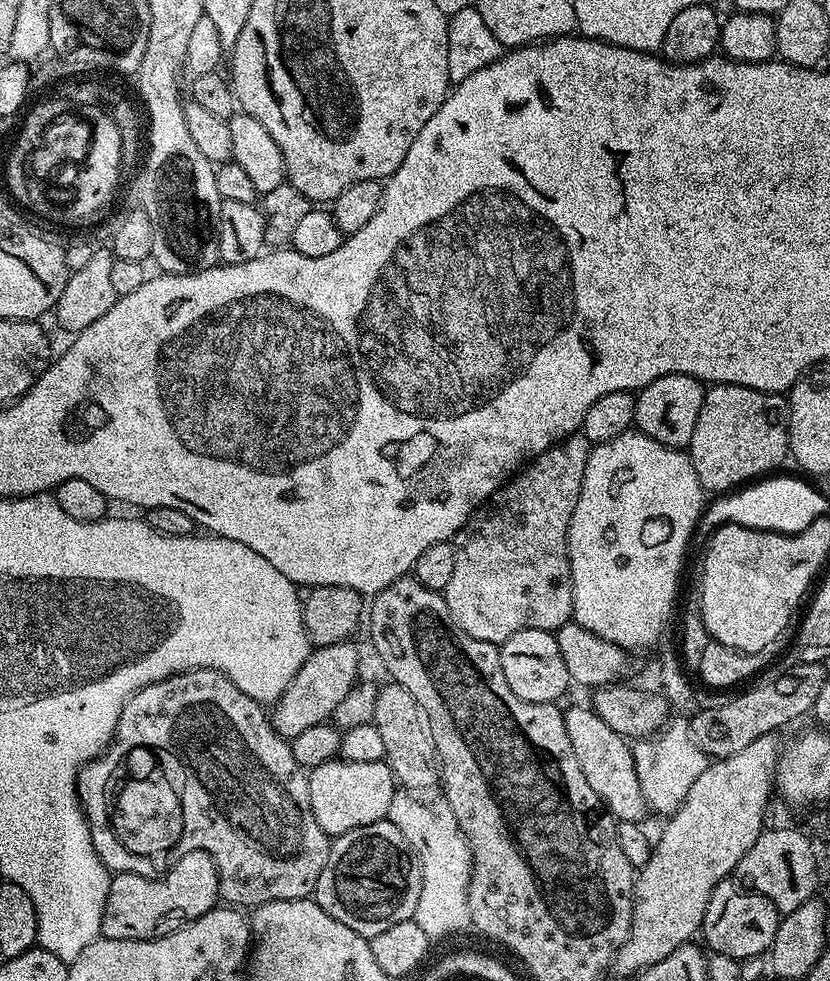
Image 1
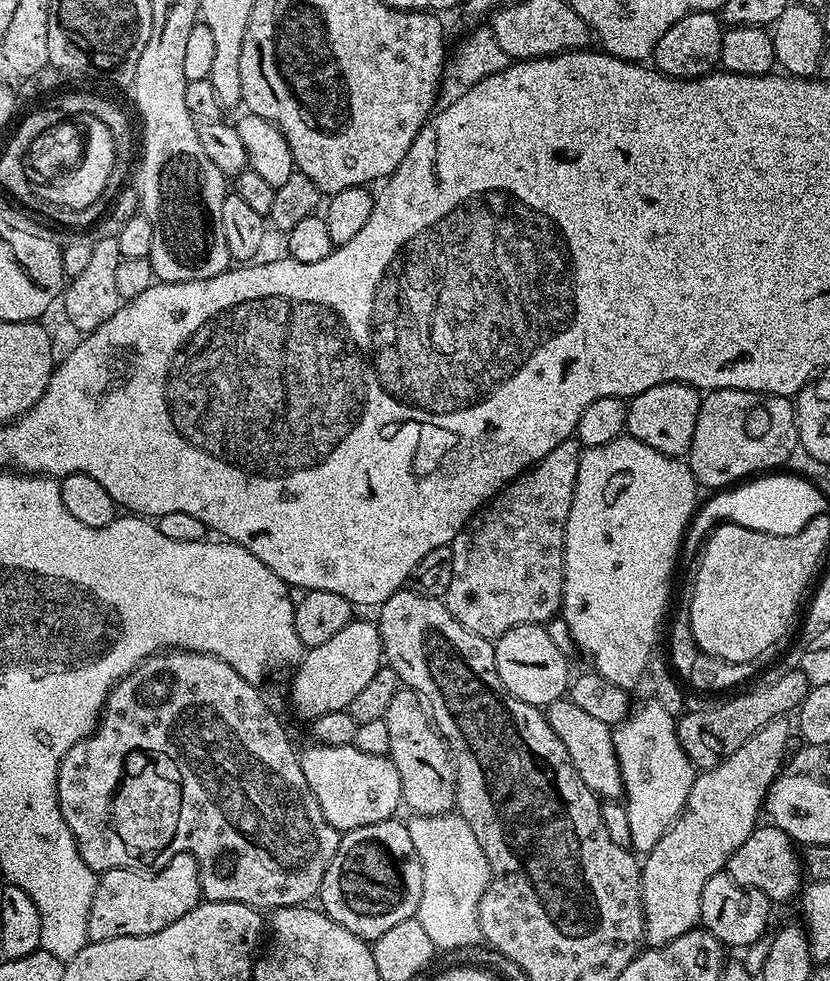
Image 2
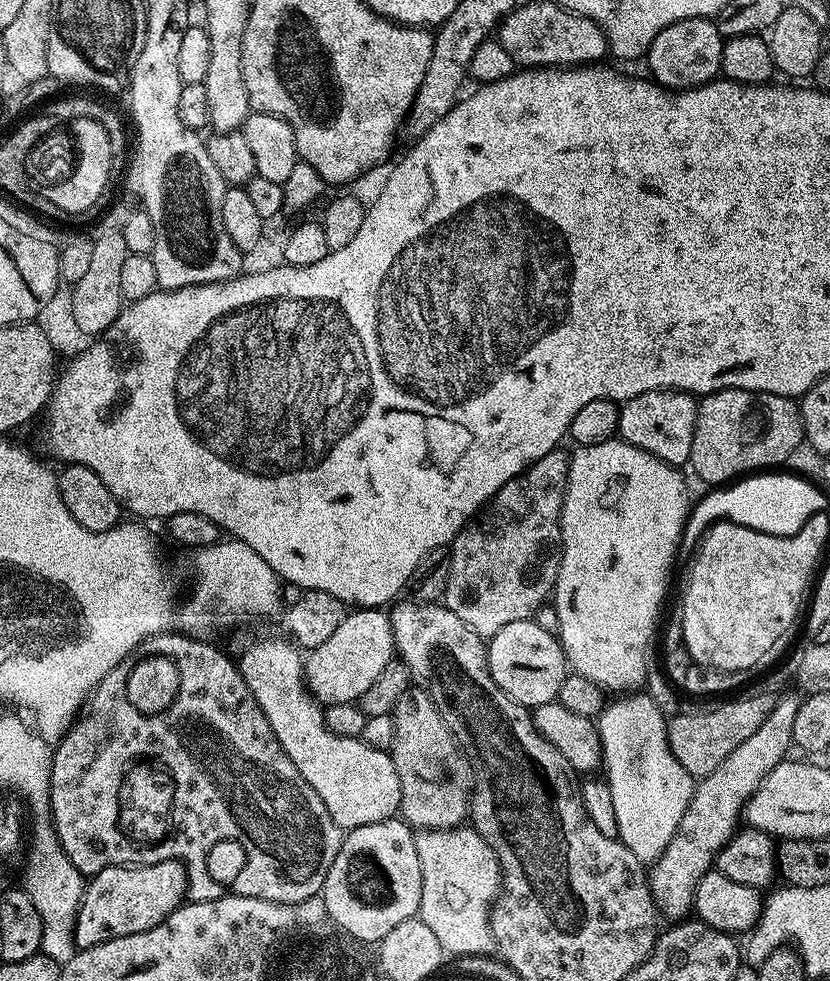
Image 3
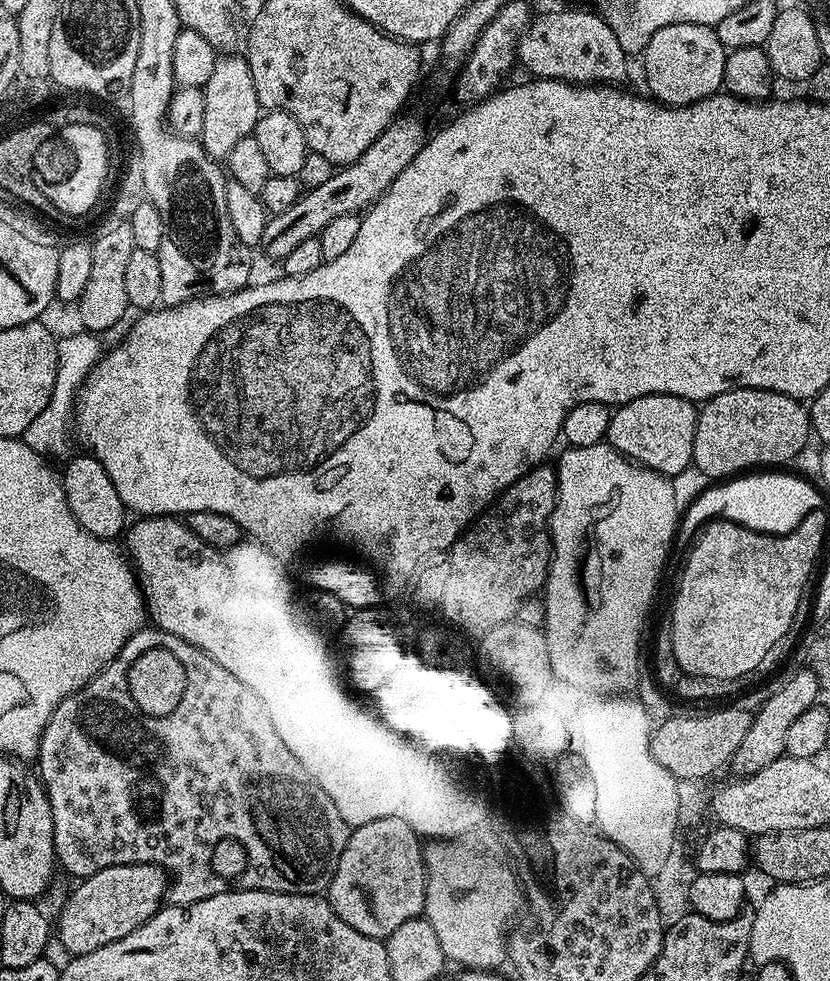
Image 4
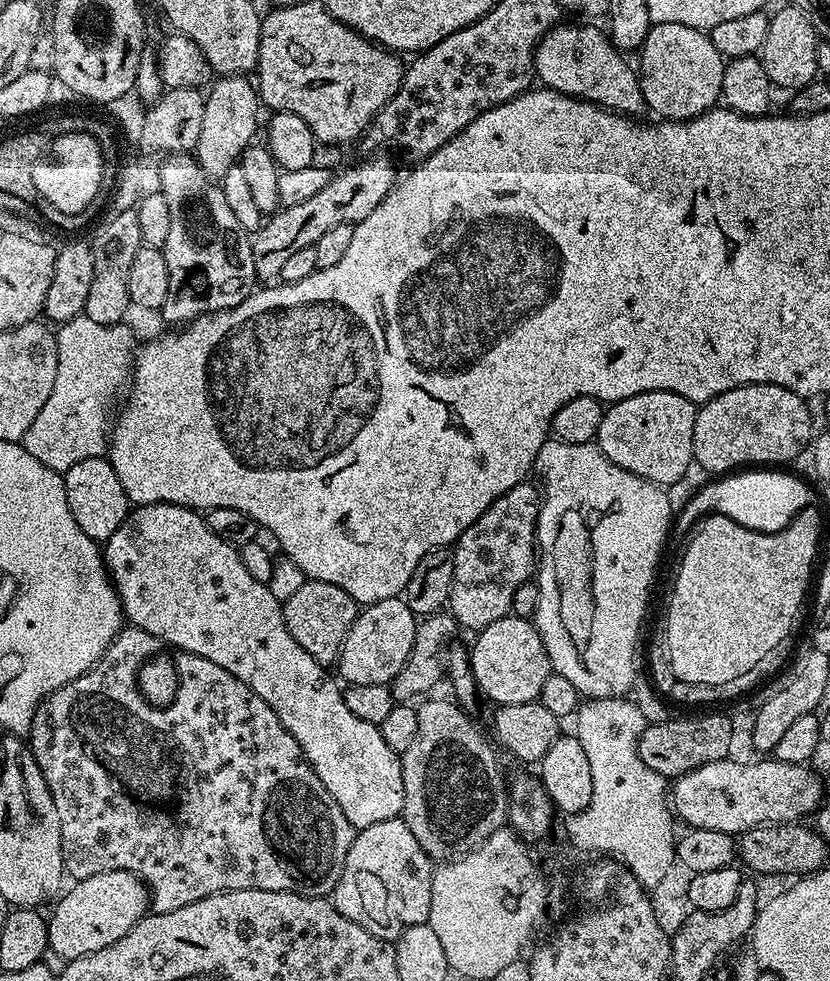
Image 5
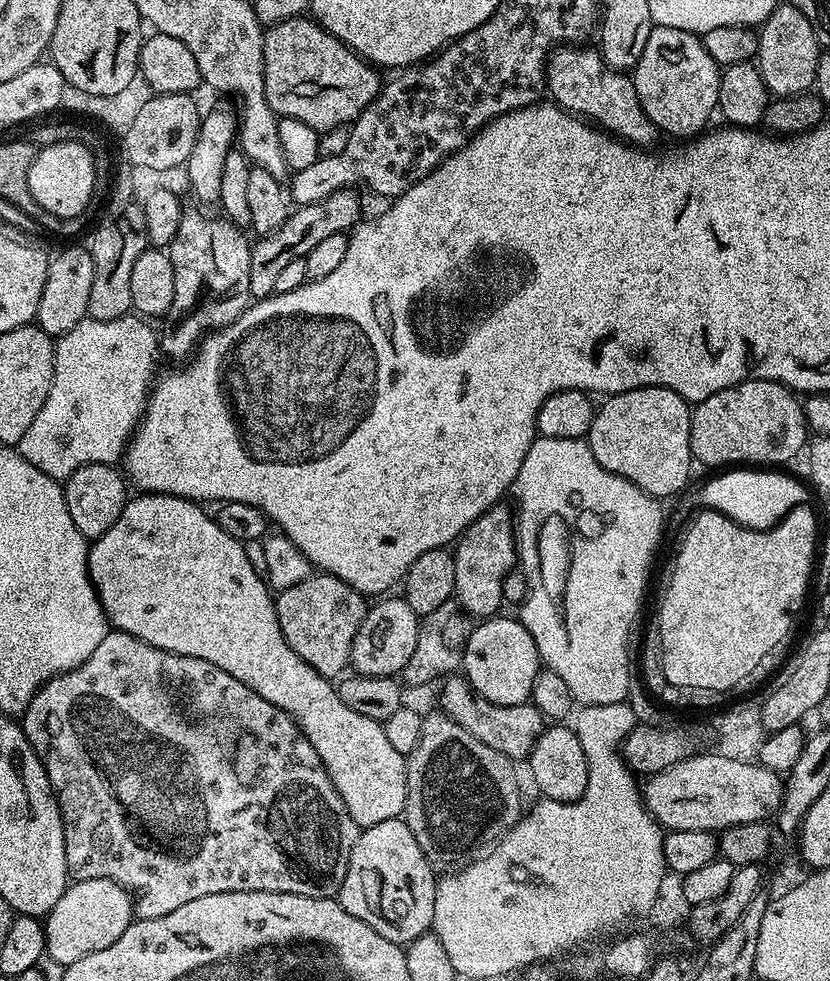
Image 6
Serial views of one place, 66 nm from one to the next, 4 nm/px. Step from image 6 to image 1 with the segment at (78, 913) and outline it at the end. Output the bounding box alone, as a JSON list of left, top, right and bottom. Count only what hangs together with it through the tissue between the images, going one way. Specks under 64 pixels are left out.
[100,852,220,940]

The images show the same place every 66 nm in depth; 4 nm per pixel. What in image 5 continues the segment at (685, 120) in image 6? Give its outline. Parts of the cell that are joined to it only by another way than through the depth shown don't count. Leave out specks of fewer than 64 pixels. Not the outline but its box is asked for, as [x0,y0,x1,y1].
[638,22,726,120]

